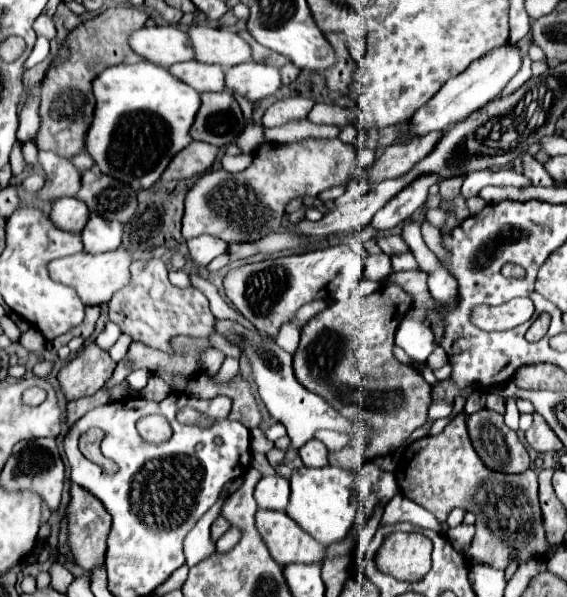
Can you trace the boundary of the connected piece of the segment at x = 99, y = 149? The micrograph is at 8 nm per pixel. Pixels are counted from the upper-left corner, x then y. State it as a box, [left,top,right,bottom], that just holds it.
[86,60,202,188]

